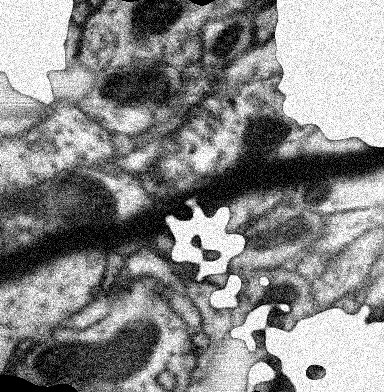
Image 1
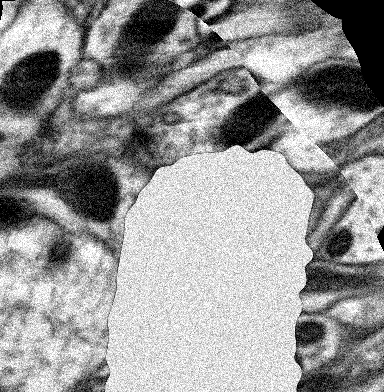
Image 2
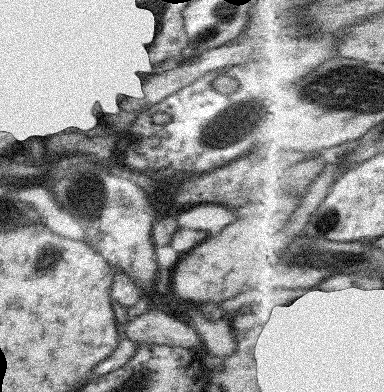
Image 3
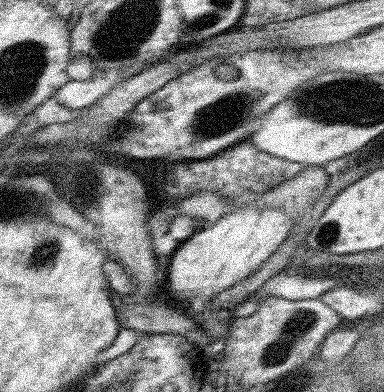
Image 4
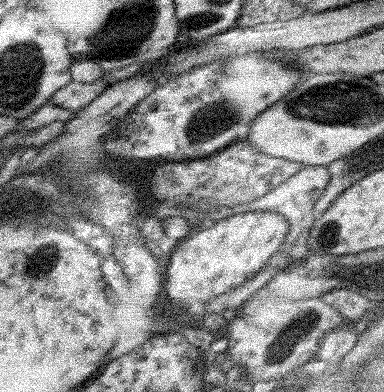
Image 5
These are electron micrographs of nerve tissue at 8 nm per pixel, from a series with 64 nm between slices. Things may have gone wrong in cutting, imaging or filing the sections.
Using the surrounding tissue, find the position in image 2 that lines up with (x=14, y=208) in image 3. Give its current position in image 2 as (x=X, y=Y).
(x=25, y=207)

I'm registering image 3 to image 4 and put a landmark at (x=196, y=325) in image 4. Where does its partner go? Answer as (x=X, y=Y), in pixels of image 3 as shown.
(x=197, y=337)

